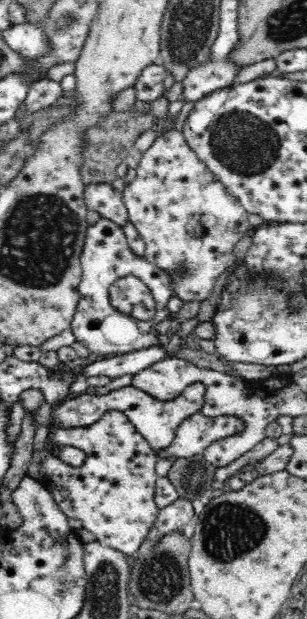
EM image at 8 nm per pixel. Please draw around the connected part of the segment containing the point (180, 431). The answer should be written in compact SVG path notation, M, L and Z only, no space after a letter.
M193 413L178 425L174 441L164 449L155 450L158 459L190 457L203 454L212 443L244 429L244 422L235 415L208 417Z

